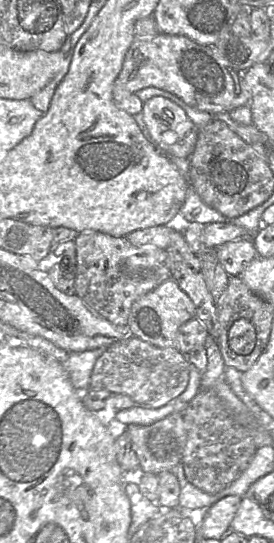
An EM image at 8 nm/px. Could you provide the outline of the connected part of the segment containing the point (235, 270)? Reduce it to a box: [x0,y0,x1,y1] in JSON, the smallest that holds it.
[215,238,258,277]

